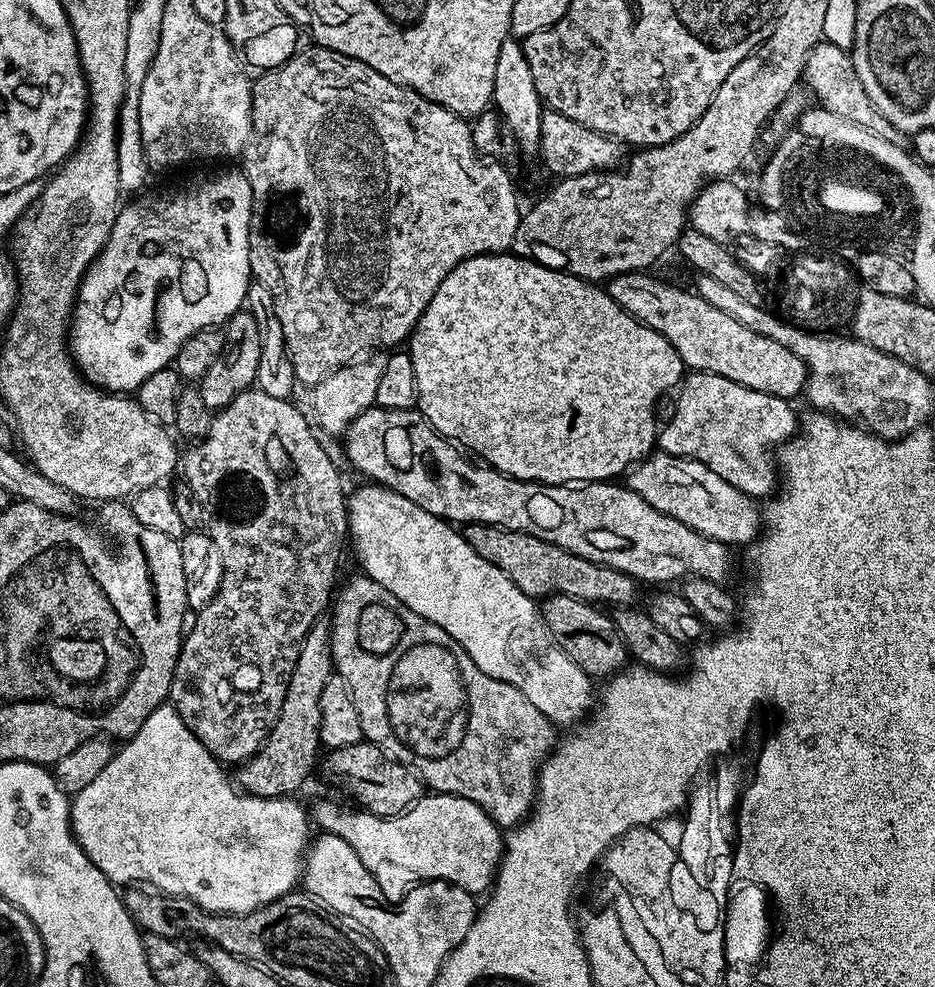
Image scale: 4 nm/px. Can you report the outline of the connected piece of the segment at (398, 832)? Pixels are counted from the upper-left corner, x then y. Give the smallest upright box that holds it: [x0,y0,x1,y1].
[310,794,505,902]

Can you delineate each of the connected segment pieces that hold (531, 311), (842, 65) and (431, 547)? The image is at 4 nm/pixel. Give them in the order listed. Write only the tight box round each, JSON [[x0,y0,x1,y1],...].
[[406,251,686,486],[802,42,902,143],[346,482,594,726]]

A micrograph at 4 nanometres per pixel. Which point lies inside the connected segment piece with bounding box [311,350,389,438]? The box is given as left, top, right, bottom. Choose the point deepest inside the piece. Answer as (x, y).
(348, 391)

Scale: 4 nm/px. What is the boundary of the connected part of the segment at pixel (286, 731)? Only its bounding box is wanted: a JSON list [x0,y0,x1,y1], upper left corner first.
[234,618,333,798]

